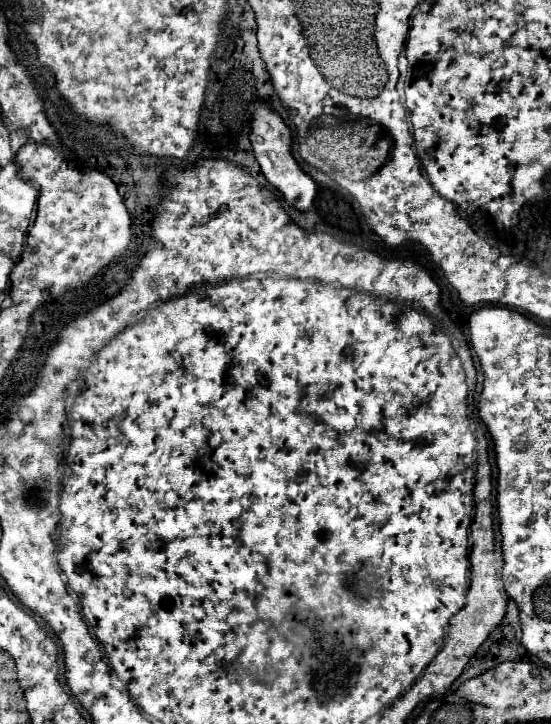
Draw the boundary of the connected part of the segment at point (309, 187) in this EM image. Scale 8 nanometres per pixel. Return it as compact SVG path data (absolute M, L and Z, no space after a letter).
M260 106L254 114L254 122L252 122L252 134L250 134L250 140L252 140L252 148L254 148L254 156L260 164L260 170L264 174L264 178L280 190L280 194L284 196L284 200L300 210L300 212L308 212L312 208L312 202L314 202L314 196L316 196L316 184L314 180L302 172L302 168L296 164L292 152L290 152L290 128L282 122L282 118L268 110L266 106Z

